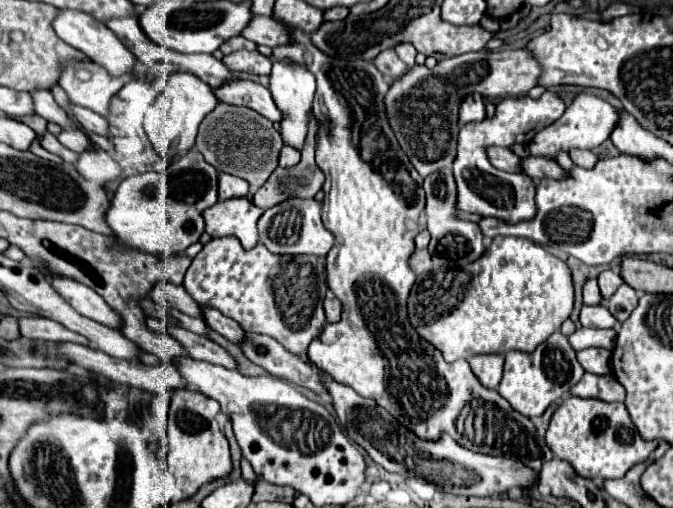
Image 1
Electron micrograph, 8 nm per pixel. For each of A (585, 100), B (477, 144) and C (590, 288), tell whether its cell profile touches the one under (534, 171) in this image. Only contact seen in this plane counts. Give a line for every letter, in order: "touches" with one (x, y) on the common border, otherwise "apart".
A: touches (542, 156)
B: touches (529, 176)
C: apart

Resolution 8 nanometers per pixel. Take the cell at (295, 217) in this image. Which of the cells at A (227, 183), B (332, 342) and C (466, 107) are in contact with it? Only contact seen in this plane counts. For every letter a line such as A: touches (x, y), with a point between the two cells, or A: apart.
A: apart
B: touches (326, 229)
C: apart

